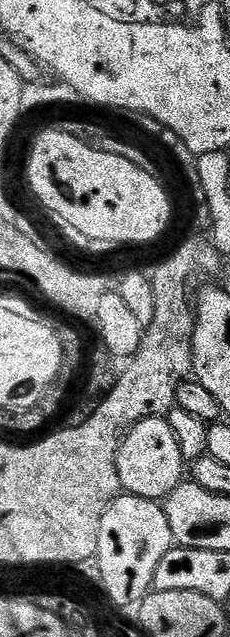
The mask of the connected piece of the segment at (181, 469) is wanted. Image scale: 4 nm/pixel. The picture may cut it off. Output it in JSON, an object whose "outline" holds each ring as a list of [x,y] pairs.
{"outline":[[[151,416],[135,424],[128,431],[128,435],[120,441],[120,450],[116,454],[116,469],[118,470],[120,487],[127,495],[163,502],[186,476],[186,461],[182,450],[178,448],[178,438],[174,438],[174,430],[170,430],[167,419]]]}

